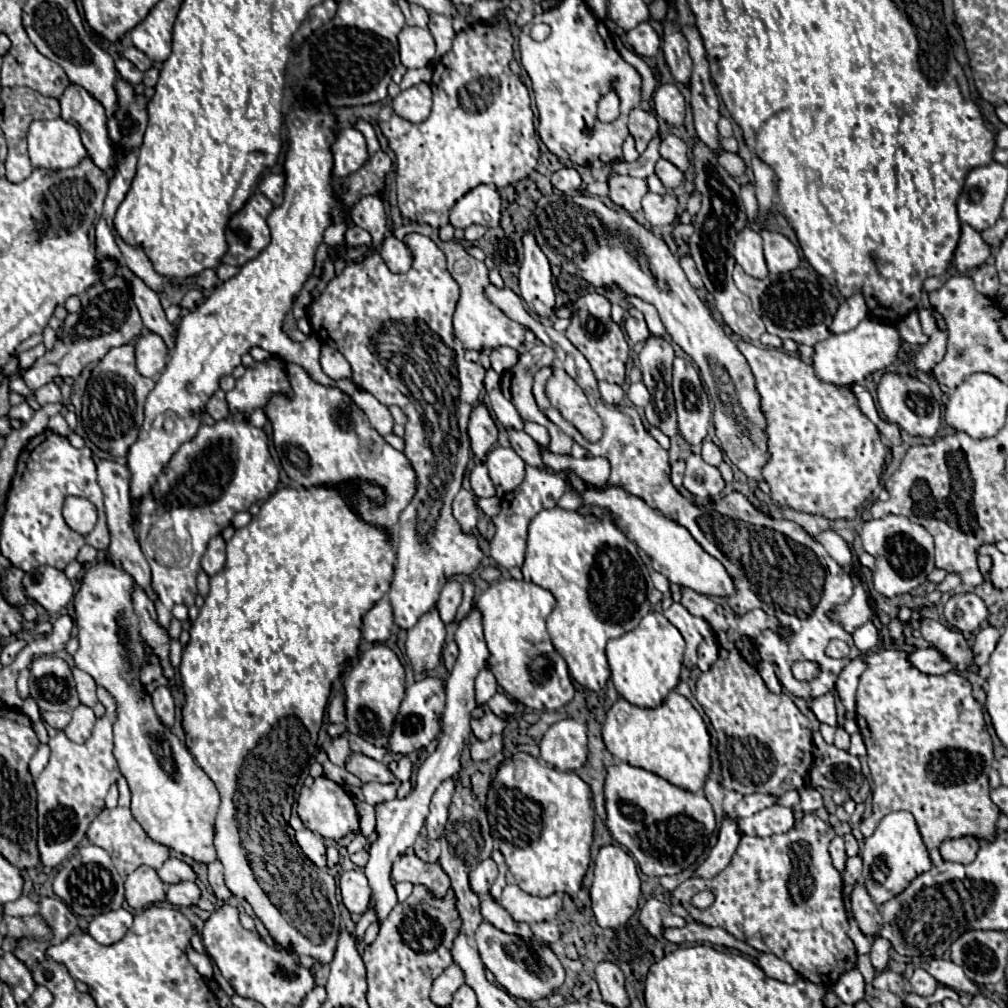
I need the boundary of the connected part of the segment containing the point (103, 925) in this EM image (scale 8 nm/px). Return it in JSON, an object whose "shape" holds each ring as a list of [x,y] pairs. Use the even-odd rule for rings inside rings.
{"shape":[[[118,909],[108,911],[106,915],[96,915],[88,925],[88,933],[100,945],[114,945],[128,933],[130,927],[132,927],[132,913],[126,909]]]}

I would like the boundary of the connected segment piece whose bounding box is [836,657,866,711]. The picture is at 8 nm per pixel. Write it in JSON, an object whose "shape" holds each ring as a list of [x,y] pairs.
{"shape":[[[862,657],[860,659],[854,659],[854,661],[850,661],[842,669],[842,673],[840,673],[838,681],[836,681],[836,693],[838,693],[840,701],[842,701],[842,705],[846,707],[846,711],[854,711],[854,705],[856,705],[856,699],[854,697],[856,697],[858,677],[862,675],[864,669],[866,669],[864,659]]]}

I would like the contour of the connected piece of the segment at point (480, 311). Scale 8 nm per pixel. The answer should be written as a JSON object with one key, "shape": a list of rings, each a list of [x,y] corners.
{"shape":[[[408,223],[402,225],[398,229],[394,229],[394,235],[402,241],[408,233],[422,233],[426,237],[430,237],[446,255],[448,259],[448,271],[450,275],[456,279],[456,283],[460,285],[460,299],[456,305],[456,313],[454,313],[454,335],[460,339],[464,349],[494,349],[500,345],[508,345],[512,349],[518,349],[524,343],[524,333],[526,329],[520,323],[514,323],[512,319],[506,319],[506,315],[502,315],[502,311],[498,311],[486,297],[484,297],[484,287],[488,281],[488,267],[482,261],[476,261],[474,257],[470,257],[466,253],[466,249],[458,243],[458,241],[440,241],[438,231],[434,231],[432,227],[426,225],[418,225],[418,223]]]}

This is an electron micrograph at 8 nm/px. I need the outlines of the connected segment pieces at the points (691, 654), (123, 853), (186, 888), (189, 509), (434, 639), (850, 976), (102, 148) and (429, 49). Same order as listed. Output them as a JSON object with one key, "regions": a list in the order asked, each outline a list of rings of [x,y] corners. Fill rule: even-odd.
{"regions":[[[[672,603],[672,607],[666,609],[666,611],[662,611],[662,613],[682,633],[682,637],[686,641],[684,667],[686,669],[694,669],[696,661],[698,661],[696,649],[702,643],[702,639],[714,637],[712,627],[702,617],[694,617],[682,603]]],[[[117,806],[114,809],[102,809],[90,823],[88,827],[88,839],[92,845],[98,845],[102,849],[106,849],[112,857],[112,863],[114,867],[118,869],[118,873],[122,877],[128,877],[132,871],[136,871],[138,867],[142,865],[148,865],[152,869],[160,869],[162,863],[170,857],[170,851],[168,847],[162,847],[158,843],[154,843],[146,833],[144,829],[134,821],[134,817],[129,807]]],[[[192,881],[170,885],[168,891],[166,891],[166,901],[172,903],[172,905],[176,905],[176,907],[198,905],[198,899],[200,899],[200,889]]],[[[280,357],[256,361],[240,379],[236,379],[236,387],[226,393],[230,417],[220,419],[214,425],[202,425],[190,441],[182,443],[158,475],[148,497],[144,495],[140,501],[136,533],[142,553],[152,569],[152,591],[156,593],[154,605],[162,629],[168,629],[172,607],[176,603],[188,607],[194,603],[200,557],[206,551],[208,541],[230,525],[234,513],[248,511],[250,505],[266,501],[278,488],[279,469],[268,451],[268,435],[248,423],[250,413],[256,407],[266,407],[270,395],[292,397],[286,363]],[[154,525],[174,527],[174,531],[186,531],[186,537],[192,537],[192,557],[186,567],[166,567],[154,559],[154,551],[148,545],[148,533]]],[[[438,609],[424,613],[418,619],[418,623],[408,631],[406,653],[416,673],[432,671],[440,663],[444,637],[446,637],[446,625],[440,619]]],[[[858,969],[848,971],[846,975],[842,975],[842,979],[838,979],[838,983],[832,987],[834,993],[848,1005],[858,1003],[858,999],[864,999],[864,977]]],[[[70,83],[60,97],[62,119],[74,123],[82,131],[82,143],[98,167],[108,167],[112,161],[112,147],[106,131],[106,113],[102,103],[84,87]]],[[[404,27],[398,35],[400,59],[408,69],[428,67],[434,59],[434,39],[428,29]]]]}

